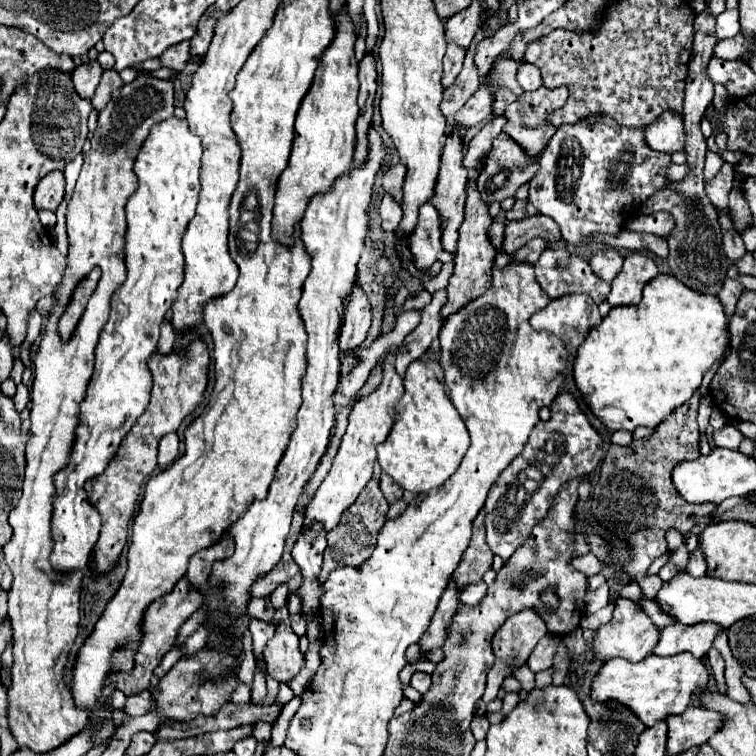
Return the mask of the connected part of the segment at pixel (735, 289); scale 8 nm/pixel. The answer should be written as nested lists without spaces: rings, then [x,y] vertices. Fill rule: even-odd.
[[[727,278],[727,280],[723,282],[723,286],[721,286],[721,290],[719,290],[717,296],[719,296],[719,300],[723,302],[723,306],[727,308],[727,314],[729,314],[729,316],[735,312],[735,304],[737,304],[741,292],[743,292],[743,286],[739,284],[739,280]]]

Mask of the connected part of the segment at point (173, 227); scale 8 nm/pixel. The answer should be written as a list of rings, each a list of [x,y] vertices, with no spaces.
[[[167,118],[153,126],[135,160],[139,186],[129,198],[125,266],[127,280],[111,296],[111,314],[101,330],[95,348],[95,372],[87,386],[87,396],[79,408],[79,426],[69,452],[69,462],[55,476],[51,536],[51,566],[59,572],[83,570],[91,550],[99,540],[101,514],[89,502],[85,480],[103,472],[111,456],[117,452],[123,436],[133,428],[135,420],[149,404],[153,378],[147,368],[151,354],[159,342],[159,330],[167,310],[171,308],[177,288],[183,282],[181,238],[189,220],[195,216],[199,198],[201,144],[191,134],[185,120]]]

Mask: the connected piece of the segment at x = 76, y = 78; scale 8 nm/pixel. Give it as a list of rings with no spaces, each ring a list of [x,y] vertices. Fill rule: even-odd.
[[[89,60],[79,64],[73,72],[71,72],[71,82],[75,84],[75,92],[83,98],[83,100],[91,100],[95,94],[95,88],[99,84],[99,78],[103,74],[103,68],[99,66],[97,60]]]

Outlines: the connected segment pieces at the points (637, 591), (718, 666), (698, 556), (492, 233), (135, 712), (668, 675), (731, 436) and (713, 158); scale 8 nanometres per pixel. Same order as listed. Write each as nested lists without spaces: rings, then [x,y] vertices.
[[[631,582],[631,584],[627,584],[627,586],[623,586],[619,590],[619,596],[627,596],[633,602],[639,602],[639,600],[643,600],[643,590],[641,590],[641,586],[637,582]]]
[[[711,648],[711,650],[709,650],[707,658],[709,658],[709,668],[711,668],[711,674],[713,674],[713,678],[715,678],[717,686],[719,686],[719,690],[721,690],[721,694],[723,694],[723,692],[725,692],[725,678],[723,678],[725,662],[723,662],[721,654],[719,654],[715,648]]]
[[[697,542],[697,548],[689,554],[689,560],[687,560],[685,572],[691,574],[691,576],[705,576],[705,572],[707,572],[705,556],[703,556],[703,552],[701,552],[701,544],[699,544],[699,542]]]
[[[493,222],[491,228],[489,228],[489,238],[491,238],[495,248],[501,248],[503,236],[505,236],[505,224],[503,222]]]
[[[141,692],[141,694],[135,694],[135,696],[129,696],[127,698],[127,704],[123,708],[123,712],[127,712],[129,716],[141,716],[145,714],[147,710],[151,712],[153,710],[153,698],[151,698],[151,692]]]
[[[681,652],[675,656],[647,656],[641,662],[627,662],[623,658],[607,660],[591,684],[591,698],[593,700],[617,700],[623,706],[631,708],[643,724],[653,726],[663,716],[681,714],[689,708],[689,702],[695,696],[695,690],[703,692],[709,688],[711,674],[705,664],[691,656],[689,652]]]
[[[727,424],[721,430],[715,430],[713,432],[713,438],[715,438],[715,444],[719,448],[731,448],[731,450],[735,450],[735,448],[739,448],[739,444],[743,442],[745,436],[735,426]]]
[[[709,150],[709,154],[707,154],[707,162],[705,162],[705,182],[707,182],[709,178],[713,178],[713,176],[721,170],[723,164],[725,164],[723,156],[721,156],[719,152],[711,152],[711,150]]]

